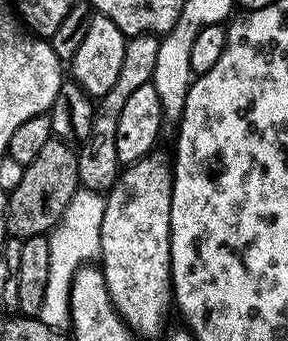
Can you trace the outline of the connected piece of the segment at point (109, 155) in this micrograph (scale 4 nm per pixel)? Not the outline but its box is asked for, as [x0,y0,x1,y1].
[77,34,160,193]

